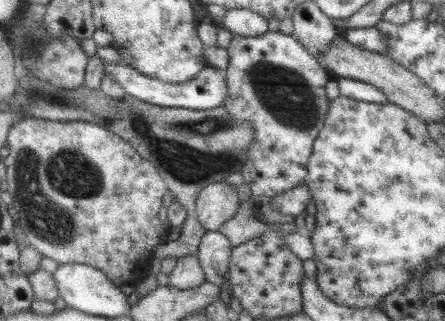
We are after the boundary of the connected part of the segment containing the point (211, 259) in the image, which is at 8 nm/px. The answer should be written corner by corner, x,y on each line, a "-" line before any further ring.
205,230
196,253
205,281
221,287
231,261
231,245
219,230

